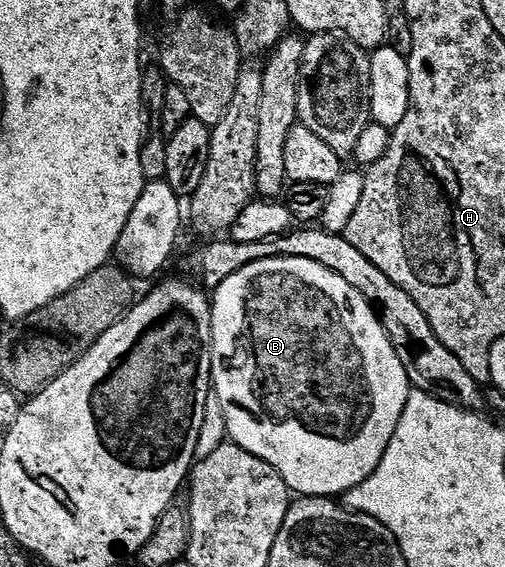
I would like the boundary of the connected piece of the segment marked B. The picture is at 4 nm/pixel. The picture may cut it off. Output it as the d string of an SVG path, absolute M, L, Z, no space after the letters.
M272 257L254 261L236 270L236 274L224 278L221 286L213 289L210 313L212 314L210 383L212 395L220 398L229 439L244 450L248 450L248 454L256 454L256 458L268 462L268 466L272 466L278 471L280 478L284 478L291 493L302 498L307 496L338 498L360 486L360 482L367 480L376 470L376 466L380 466L380 458L384 458L388 442L392 442L392 434L396 434L400 414L404 414L404 406L412 391L408 374L405 373L404 366L397 357L374 305L363 298L359 290L344 282L344 278L332 270L325 269L318 262L309 261L308 258Z

